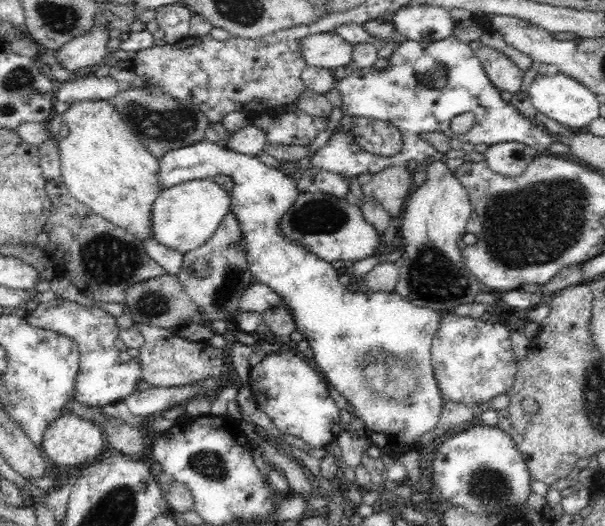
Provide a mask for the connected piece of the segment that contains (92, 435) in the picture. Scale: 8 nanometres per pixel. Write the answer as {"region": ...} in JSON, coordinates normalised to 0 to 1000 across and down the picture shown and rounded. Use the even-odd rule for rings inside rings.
{"region":[[[119,785],[93,795],[73,821],[71,867],[88,892],[155,875],[177,842],[169,814]]]}

